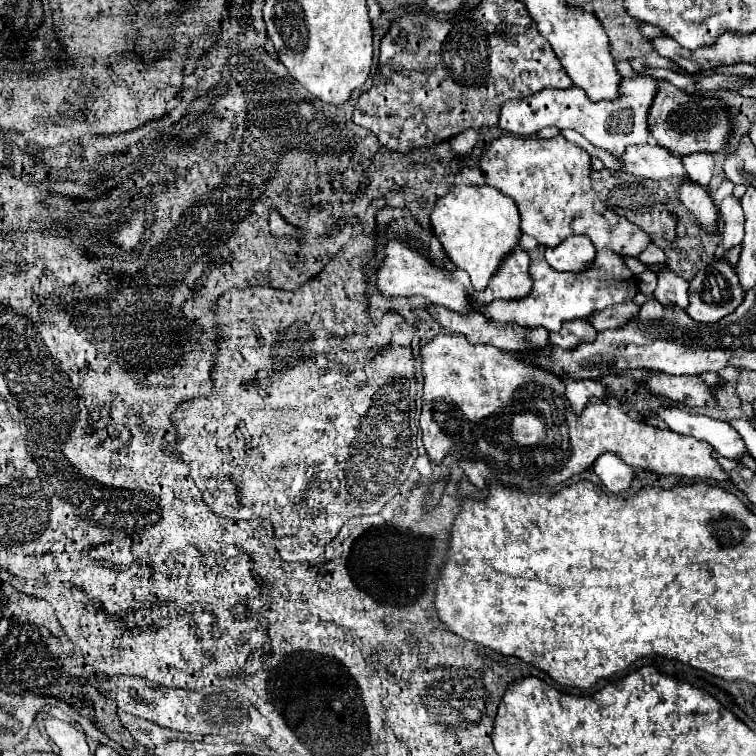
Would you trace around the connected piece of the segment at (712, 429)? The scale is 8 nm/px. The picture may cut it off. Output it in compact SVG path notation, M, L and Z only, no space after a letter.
M662 406L660 416L670 430L678 434L694 436L696 440L704 440L712 444L712 448L724 458L740 462L740 458L748 454L742 436L724 420L714 420L702 414L694 414L694 412L686 412L682 408L670 408L670 406Z

